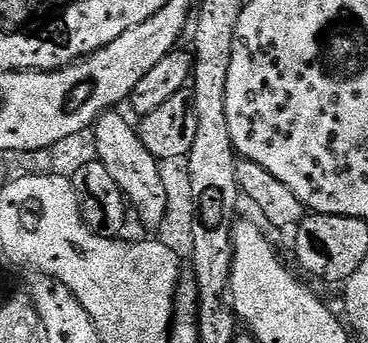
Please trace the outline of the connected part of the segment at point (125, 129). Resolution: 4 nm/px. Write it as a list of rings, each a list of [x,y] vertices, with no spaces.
[[[111,110],[108,112],[102,113],[101,116],[98,117],[97,120],[94,121],[92,125],[92,133],[94,132],[94,148],[96,151],[98,151],[98,154],[96,154],[96,160],[103,164],[105,169],[108,170],[108,172],[111,175],[111,178],[115,180],[115,182],[118,184],[119,190],[122,192],[122,195],[125,197],[125,199],[128,201],[129,207],[131,209],[134,208],[136,211],[138,211],[138,216],[140,219],[143,220],[144,223],[147,224],[150,228],[158,228],[161,226],[162,223],[166,220],[166,211],[170,208],[170,196],[168,193],[166,193],[166,180],[164,177],[162,177],[162,168],[163,165],[157,160],[157,158],[150,153],[148,150],[148,146],[144,146],[144,142],[138,137],[138,129],[135,127],[135,125],[132,123],[129,124],[128,121],[125,120],[124,117],[121,116],[121,111],[118,110]]]

